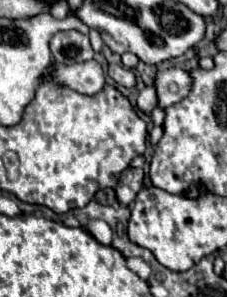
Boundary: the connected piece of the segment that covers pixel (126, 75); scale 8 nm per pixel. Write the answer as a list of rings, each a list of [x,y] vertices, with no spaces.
[[[109,66],[109,76],[117,82],[117,84],[121,84],[121,86],[125,86],[125,88],[135,88],[137,86],[137,76],[131,72],[131,70],[127,70],[127,68],[123,68],[123,66]]]

